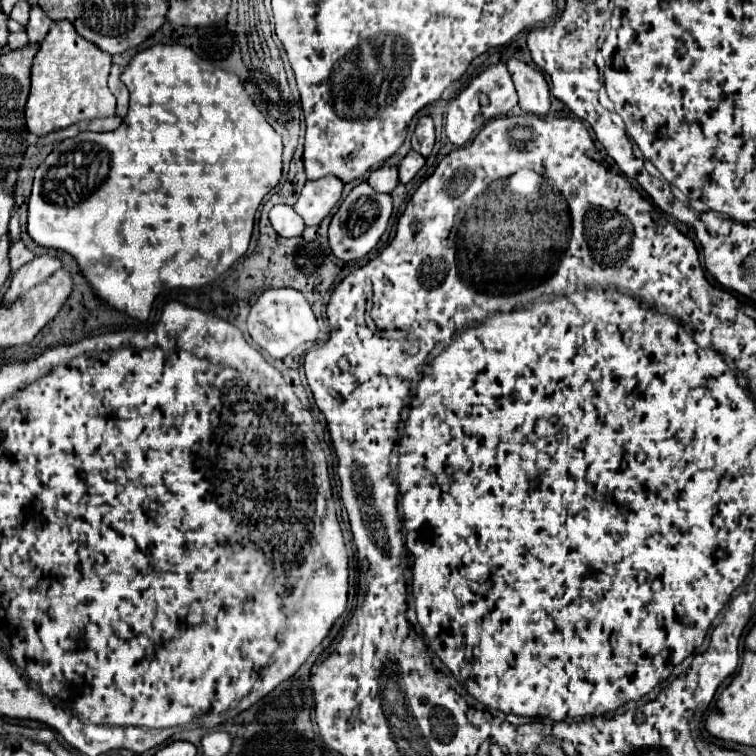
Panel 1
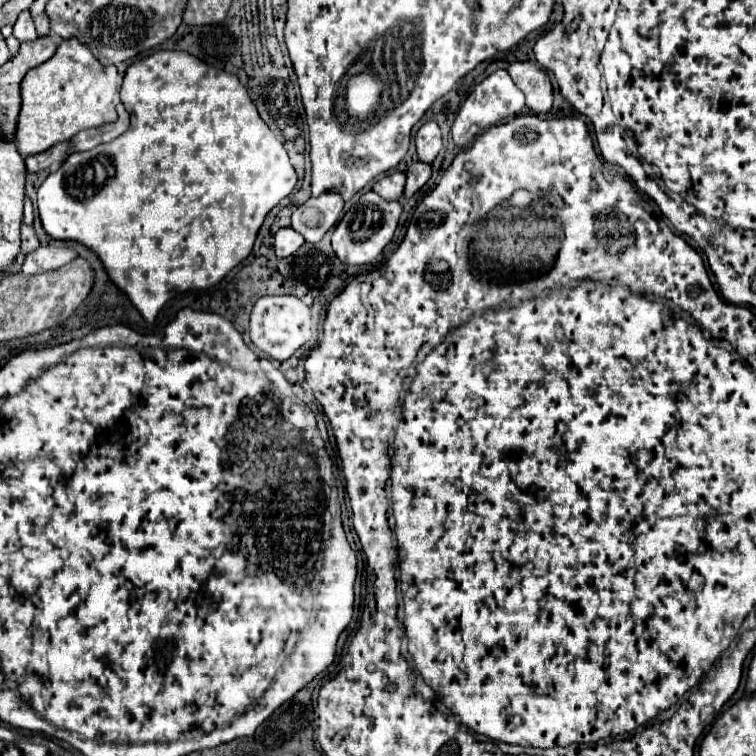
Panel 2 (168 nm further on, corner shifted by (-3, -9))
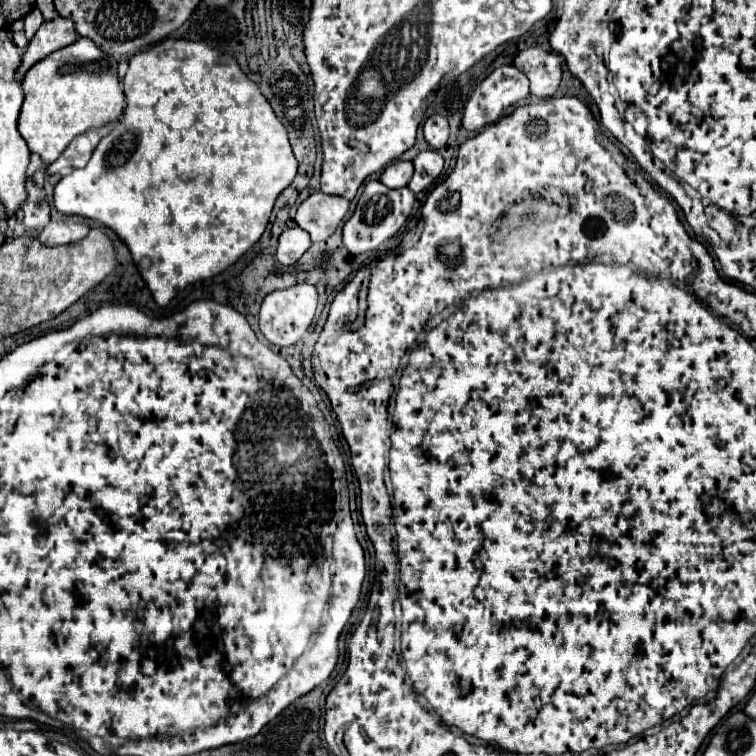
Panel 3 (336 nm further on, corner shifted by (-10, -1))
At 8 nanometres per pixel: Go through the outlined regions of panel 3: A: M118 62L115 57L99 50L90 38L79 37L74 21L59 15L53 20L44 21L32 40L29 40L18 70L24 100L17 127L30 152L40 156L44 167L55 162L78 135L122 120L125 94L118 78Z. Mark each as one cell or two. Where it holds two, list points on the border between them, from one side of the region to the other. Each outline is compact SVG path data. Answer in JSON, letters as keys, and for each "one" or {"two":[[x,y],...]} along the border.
{"A":{"two":[[79,37],[72,43],[52,51],[39,59],[20,78]]}}

